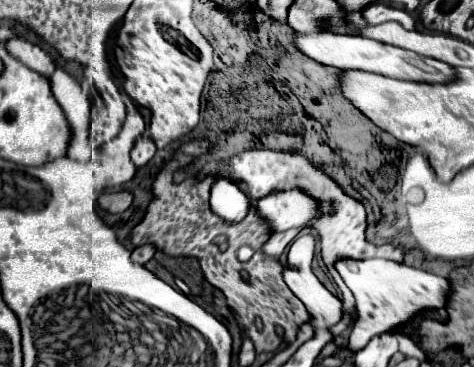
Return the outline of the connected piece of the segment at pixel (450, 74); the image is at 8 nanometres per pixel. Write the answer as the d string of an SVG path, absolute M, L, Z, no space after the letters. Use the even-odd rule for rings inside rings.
M314 32L314 34L294 34L294 46L308 58L326 64L326 66L334 66L340 70L348 70L348 68L356 68L356 70L364 70L364 72L374 72L374 74L382 74L382 76L390 76L390 78L398 78L398 80L416 80L416 82L450 82L454 78L454 68L436 60L436 58L428 58L404 48L396 48L378 40L370 40L370 38L362 38L362 36L340 36L340 34L332 34L332 32Z

